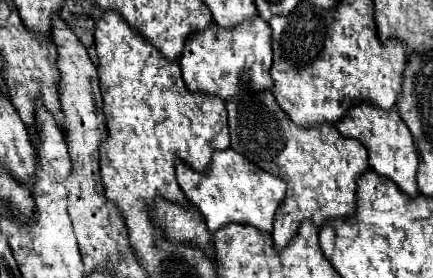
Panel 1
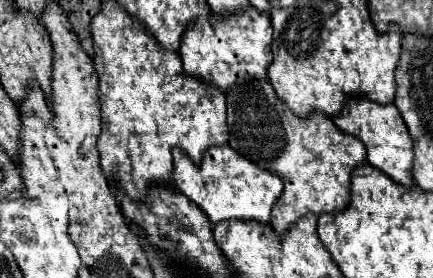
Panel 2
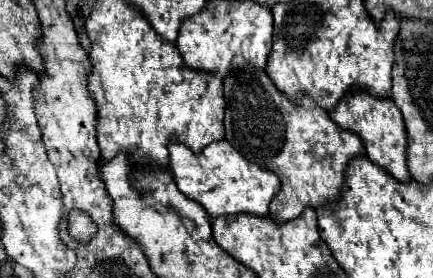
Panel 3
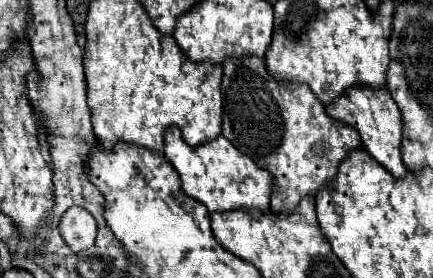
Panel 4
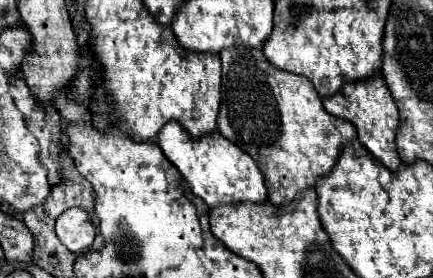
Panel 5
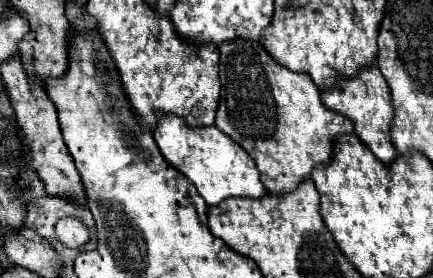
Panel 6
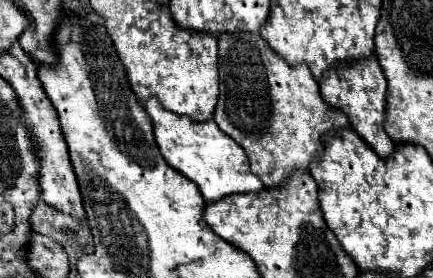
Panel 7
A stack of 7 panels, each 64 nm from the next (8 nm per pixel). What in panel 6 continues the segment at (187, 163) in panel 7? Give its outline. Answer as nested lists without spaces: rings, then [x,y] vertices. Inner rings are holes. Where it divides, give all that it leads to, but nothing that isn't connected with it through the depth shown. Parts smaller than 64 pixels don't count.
[[[160,114],[160,120],[154,128],[154,140],[162,156],[188,180],[194,182],[198,194],[206,200],[208,206],[220,204],[226,198],[260,198],[266,194],[266,188],[260,182],[260,174],[256,172],[256,164],[252,164],[252,158],[214,124],[206,128],[192,128],[186,124],[184,118],[178,118],[174,114]]]

